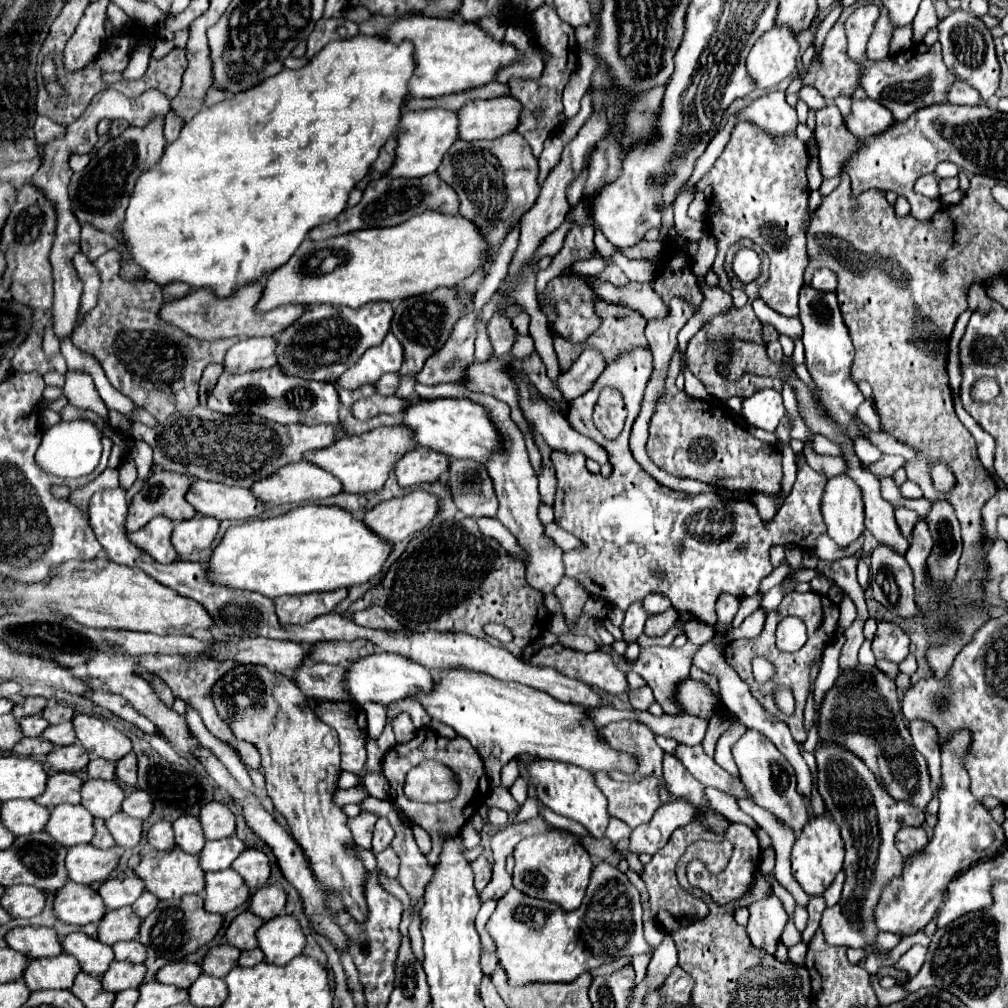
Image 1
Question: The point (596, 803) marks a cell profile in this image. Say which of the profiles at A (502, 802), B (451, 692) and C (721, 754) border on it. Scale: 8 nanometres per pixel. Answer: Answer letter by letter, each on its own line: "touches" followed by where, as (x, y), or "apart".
A: apart
B: touches (566, 762)
C: apart

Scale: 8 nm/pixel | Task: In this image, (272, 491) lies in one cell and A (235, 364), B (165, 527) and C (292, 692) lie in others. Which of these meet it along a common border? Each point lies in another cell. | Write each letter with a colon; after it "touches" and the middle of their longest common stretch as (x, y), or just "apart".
A: apart
B: apart
C: apart

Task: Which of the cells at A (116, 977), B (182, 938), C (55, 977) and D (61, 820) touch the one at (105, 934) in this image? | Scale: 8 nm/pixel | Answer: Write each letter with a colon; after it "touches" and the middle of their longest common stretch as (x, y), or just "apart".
A: apart
B: touches (139, 928)
C: apart
D: apart

